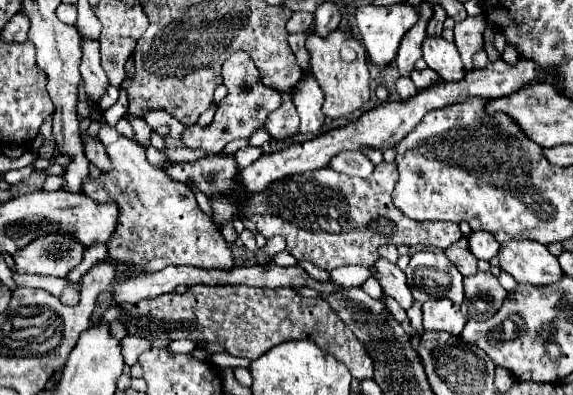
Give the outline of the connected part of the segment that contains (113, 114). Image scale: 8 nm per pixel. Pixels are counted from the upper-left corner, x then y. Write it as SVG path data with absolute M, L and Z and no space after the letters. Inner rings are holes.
M120 92L119 99L111 108L103 113L103 119L110 126L115 126L120 118L127 112L128 98L125 92Z

